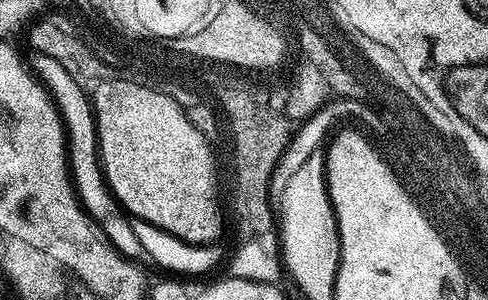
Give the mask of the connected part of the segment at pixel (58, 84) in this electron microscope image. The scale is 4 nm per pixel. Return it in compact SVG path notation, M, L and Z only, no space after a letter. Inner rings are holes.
M35 55L33 59L33 71L45 84L47 92L54 97L54 102L58 105L58 112L62 115L62 122L66 125L70 171L82 207L90 213L94 223L102 229L107 240L118 249L121 255L127 258L145 257L144 246L140 244L140 239L136 236L131 217L115 200L114 193L110 191L110 186L106 183L106 173L98 151L98 124L94 121L94 106L91 97L82 89L85 87L78 77L68 74L68 70L64 70L64 66L56 62L56 58Z

